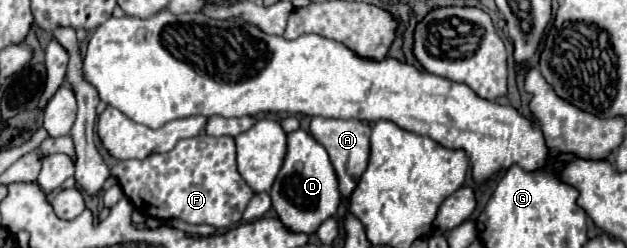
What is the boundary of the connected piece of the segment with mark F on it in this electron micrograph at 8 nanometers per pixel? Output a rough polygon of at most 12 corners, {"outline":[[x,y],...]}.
{"outline":[[179,140],[111,168],[151,218],[231,228],[253,192],[235,140]]}

